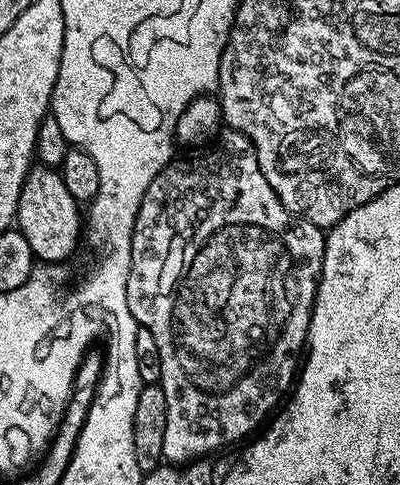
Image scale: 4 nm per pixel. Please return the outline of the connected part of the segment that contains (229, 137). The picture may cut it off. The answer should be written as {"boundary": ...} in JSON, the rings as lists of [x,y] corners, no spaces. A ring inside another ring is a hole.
{"boundary":[[[223,132],[216,143],[195,153],[198,153],[195,157],[179,156],[173,163],[161,169],[156,179],[152,179],[152,183],[148,183],[148,191],[144,191],[144,199],[140,203],[130,239],[128,307],[139,326],[152,331],[152,339],[156,339],[156,347],[160,351],[160,384],[168,403],[168,424],[164,427],[162,456],[170,463],[206,459],[217,454],[214,452],[225,445],[234,445],[242,440],[245,442],[279,408],[280,402],[295,384],[296,374],[300,369],[306,334],[310,332],[310,312],[314,309],[314,299],[318,295],[318,279],[322,276],[326,246],[326,233],[323,230],[311,221],[303,221],[295,213],[289,213],[282,206],[268,179],[264,179],[264,171],[260,171],[254,144],[242,133]]]}

